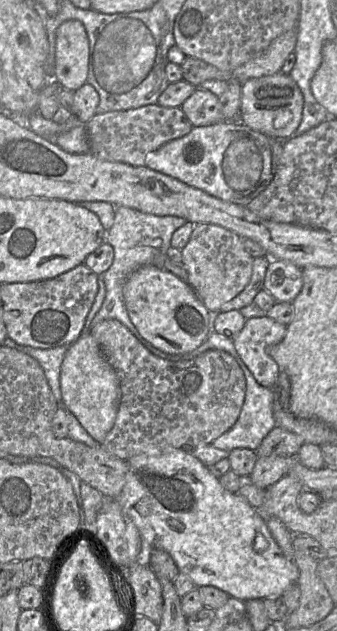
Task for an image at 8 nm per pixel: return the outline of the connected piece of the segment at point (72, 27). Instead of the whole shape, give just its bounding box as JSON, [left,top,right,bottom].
[55,20,89,91]

